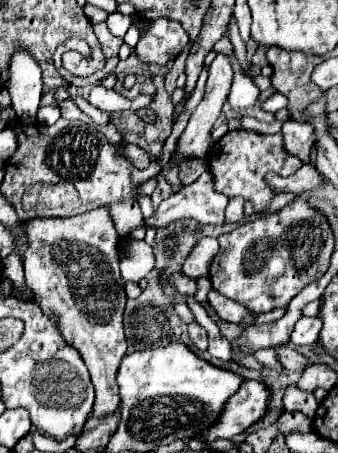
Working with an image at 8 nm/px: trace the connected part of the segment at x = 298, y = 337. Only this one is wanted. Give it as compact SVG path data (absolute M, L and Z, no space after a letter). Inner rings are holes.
M301 317L295 323L293 335L291 335L291 343L295 345L309 345L317 341L317 335L321 331L321 317Z

